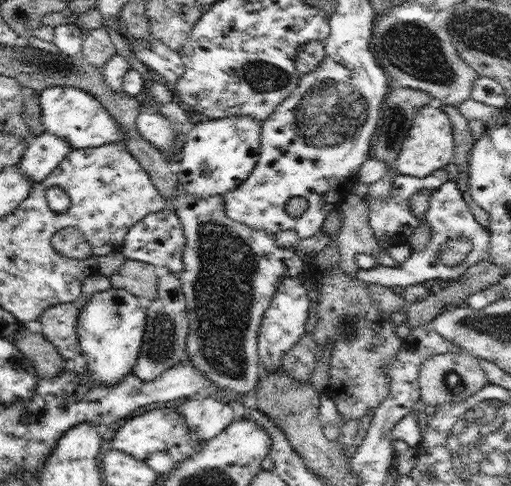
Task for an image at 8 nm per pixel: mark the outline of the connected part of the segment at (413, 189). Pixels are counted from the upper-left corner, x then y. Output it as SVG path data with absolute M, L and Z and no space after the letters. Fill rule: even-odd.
M445 168L435 170L435 172L429 174L426 178L417 178L416 176L398 174L392 182L392 192L390 192L388 198L381 201L380 199L365 196L364 198L367 199L369 204L369 223L373 228L376 238L385 240L389 245L408 243L408 238L414 234L414 230L418 228L418 225L421 222L420 218L416 217L414 213L412 213L410 199L414 194L417 195L418 192L423 189L434 191L447 181L449 181L449 179Z

